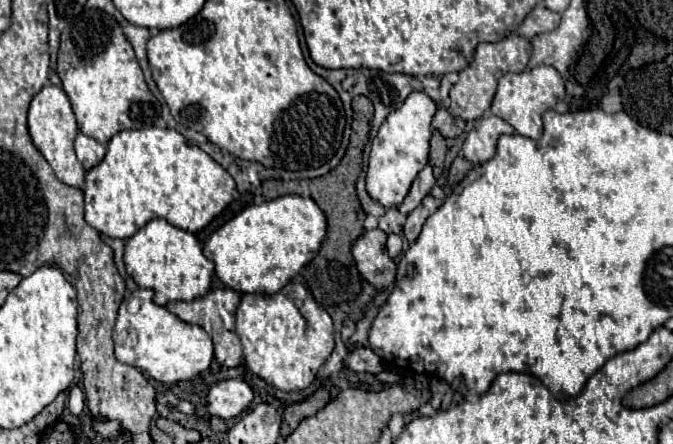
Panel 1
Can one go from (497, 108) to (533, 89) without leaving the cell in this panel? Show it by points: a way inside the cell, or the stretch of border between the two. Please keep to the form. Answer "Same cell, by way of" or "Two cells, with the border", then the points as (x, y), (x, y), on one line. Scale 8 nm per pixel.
Same cell, by way of (516, 97)

